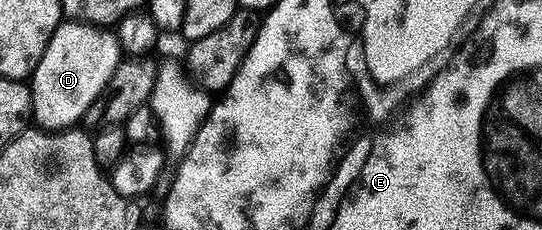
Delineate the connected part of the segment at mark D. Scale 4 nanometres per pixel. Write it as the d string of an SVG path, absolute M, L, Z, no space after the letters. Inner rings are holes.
M65 19L51 35L41 57L36 58L31 80L33 103L31 117L46 131L60 131L78 124L84 113L92 110L93 104L107 87L117 64L123 59L123 50L117 42L117 34L112 28L92 24L84 19Z

